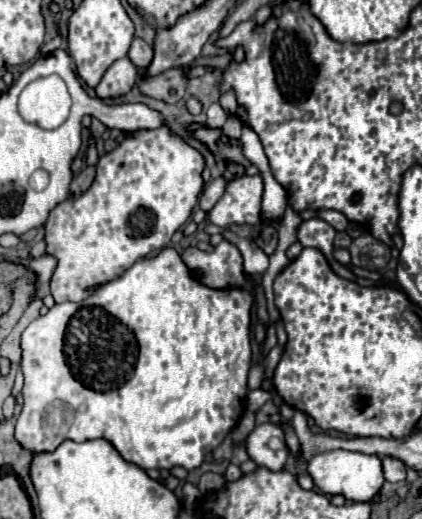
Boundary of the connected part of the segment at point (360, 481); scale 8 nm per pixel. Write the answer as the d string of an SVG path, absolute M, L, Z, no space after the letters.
M330 450L330 452L314 456L308 462L308 474L312 476L320 492L330 494L330 496L342 494L350 502L370 502L384 484L380 456L348 452L348 450Z

